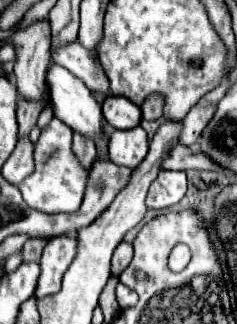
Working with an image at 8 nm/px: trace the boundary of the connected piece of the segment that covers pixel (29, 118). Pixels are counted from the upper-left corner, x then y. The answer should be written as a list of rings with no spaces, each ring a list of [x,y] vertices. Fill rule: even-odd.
[[[20,98],[18,102],[18,124],[20,124],[20,136],[28,136],[30,130],[36,126],[38,116],[42,112],[44,104],[42,102],[26,102]]]

